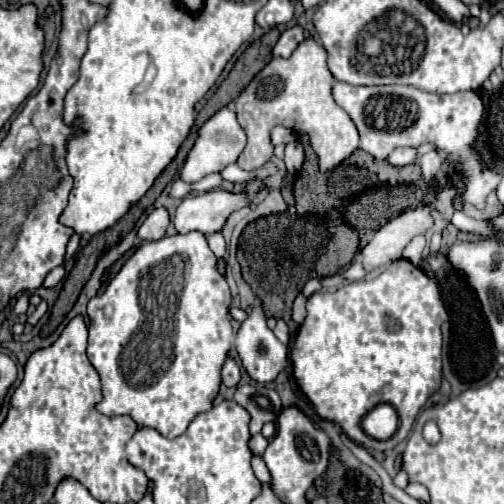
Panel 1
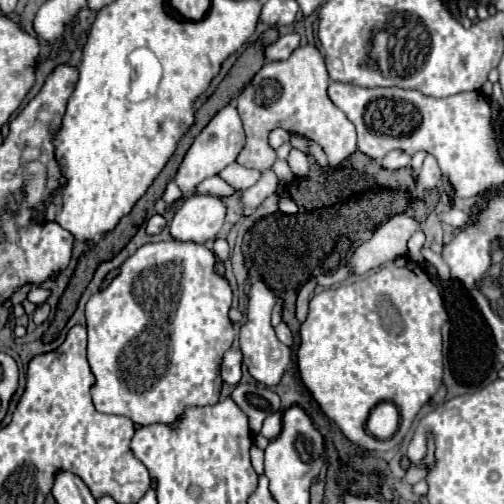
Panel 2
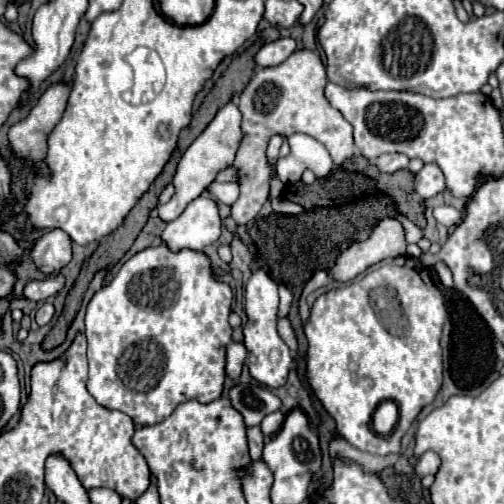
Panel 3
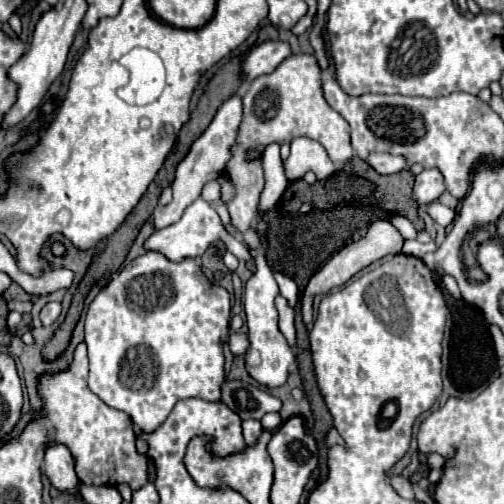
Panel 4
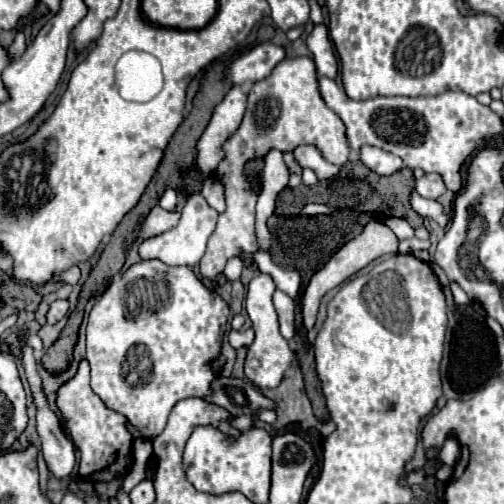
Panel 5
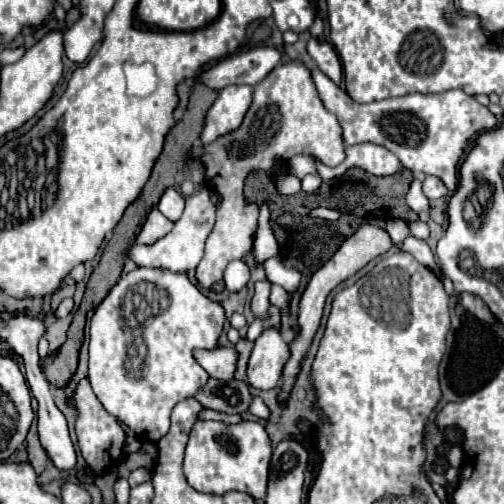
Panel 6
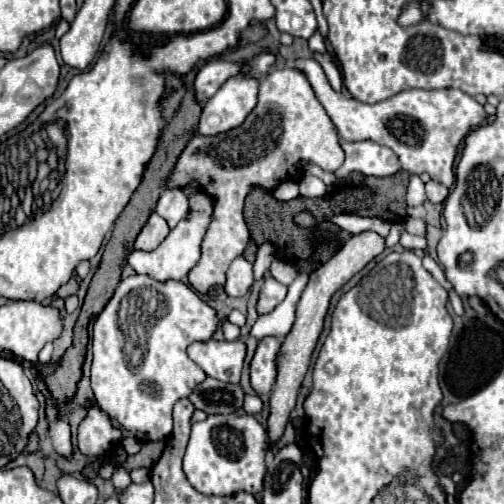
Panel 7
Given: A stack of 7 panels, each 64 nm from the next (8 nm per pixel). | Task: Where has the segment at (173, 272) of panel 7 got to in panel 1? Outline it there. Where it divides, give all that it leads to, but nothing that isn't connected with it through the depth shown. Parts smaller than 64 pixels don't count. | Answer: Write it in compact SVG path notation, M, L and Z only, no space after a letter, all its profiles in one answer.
M224 188L188 196L176 210L174 226L178 232L200 230L204 234L210 234L222 230L228 216L248 206L248 202L250 202L248 192L230 192Z

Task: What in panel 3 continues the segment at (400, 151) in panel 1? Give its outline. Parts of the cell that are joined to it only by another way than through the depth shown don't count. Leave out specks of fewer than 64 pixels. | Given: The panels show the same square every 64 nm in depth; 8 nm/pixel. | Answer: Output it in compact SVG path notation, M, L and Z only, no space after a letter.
M384 154L378 158L378 168L380 172L396 172L402 168L408 168L410 158L404 154Z

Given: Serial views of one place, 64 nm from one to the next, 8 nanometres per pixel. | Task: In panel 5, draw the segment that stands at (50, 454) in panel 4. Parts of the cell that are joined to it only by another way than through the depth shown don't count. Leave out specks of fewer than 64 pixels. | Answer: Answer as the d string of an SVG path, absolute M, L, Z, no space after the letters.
M22 346L24 360L26 360L26 378L32 390L32 396L38 406L38 436L42 440L42 454L46 460L46 466L50 474L58 480L68 478L76 466L76 456L74 456L74 446L66 438L58 414L46 404L42 396L42 382L36 372L36 358L32 354L30 346Z

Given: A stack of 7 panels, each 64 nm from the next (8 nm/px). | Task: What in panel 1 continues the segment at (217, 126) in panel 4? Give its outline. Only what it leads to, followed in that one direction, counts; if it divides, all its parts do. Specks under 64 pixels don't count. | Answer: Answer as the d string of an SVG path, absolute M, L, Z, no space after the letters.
M222 108L210 120L206 120L204 126L200 128L192 150L188 152L186 164L180 170L180 178L184 182L198 182L198 180L202 180L208 174L222 172L228 164L238 160L238 156L244 150L244 146L246 146L246 134L244 134L244 130L240 128L240 124L236 120L236 112L230 110L230 108Z

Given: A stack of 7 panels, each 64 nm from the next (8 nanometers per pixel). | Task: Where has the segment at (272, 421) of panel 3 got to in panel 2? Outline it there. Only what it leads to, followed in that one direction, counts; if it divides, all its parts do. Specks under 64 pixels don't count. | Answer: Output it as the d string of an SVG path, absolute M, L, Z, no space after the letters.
M280 412L268 416L268 418L264 420L264 426L262 426L262 436L266 436L268 440L274 438L274 436L278 436L278 434L280 434L280 428L282 428L280 424L282 424L282 414L280 414Z

